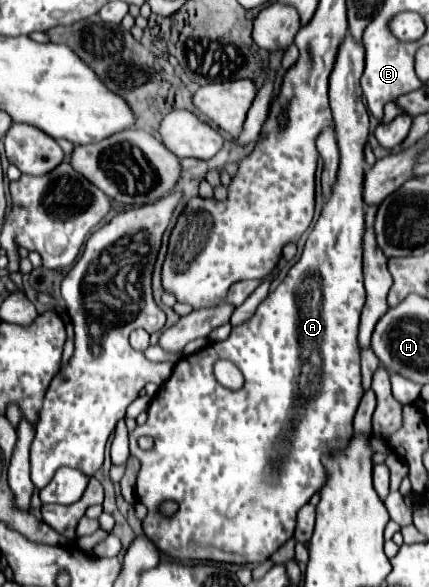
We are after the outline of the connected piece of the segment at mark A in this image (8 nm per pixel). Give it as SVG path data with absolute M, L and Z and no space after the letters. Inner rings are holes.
M347 36L339 48L337 60L335 60L335 68L329 76L329 106L333 112L333 122L335 122L335 134L337 134L337 144L339 144L339 170L337 170L337 180L331 186L331 196L327 198L323 212L313 228L313 232L309 234L305 248L299 256L299 260L293 264L293 268L287 272L285 280L273 290L269 292L269 296L259 304L257 312L253 314L253 318L237 328L231 330L229 338L223 342L211 342L207 344L201 352L193 354L193 356L183 356L175 368L171 378L159 388L159 392L153 396L151 404L149 404L149 418L143 426L137 426L133 432L129 432L129 450L133 456L137 456L141 460L141 470L137 476L137 500L143 502L147 506L147 516L143 520L143 532L155 542L155 546L167 554L169 558L177 558L177 560L213 560L213 562L229 562L229 564L261 564L263 560L267 560L277 548L281 548L295 530L295 516L299 512L301 506L305 506L309 502L309 498L321 490L323 482L325 482L325 468L321 464L321 456L329 454L337 448L343 448L351 434L353 434L353 416L355 410L361 402L363 396L363 384L361 384L361 370L359 370L359 316L361 316L361 308L365 304L365 288L363 288L363 274L361 274L361 256L363 256L363 248L361 248L361 240L363 240L363 176L365 176L365 144L367 144L367 134L369 134L369 112L363 104L361 98L361 86L359 86L359 78L363 74L363 64L365 64L365 48L363 44L357 44L351 36ZM217 360L231 360L245 376L245 384L241 390L229 390L225 386L221 386L215 376L213 376L213 364ZM305 364L309 364L309 372L305 374L303 368ZM141 436L151 436L153 438L153 448L151 450L141 450L137 440ZM163 502L175 502L179 508L175 514L165 516L159 512Z

